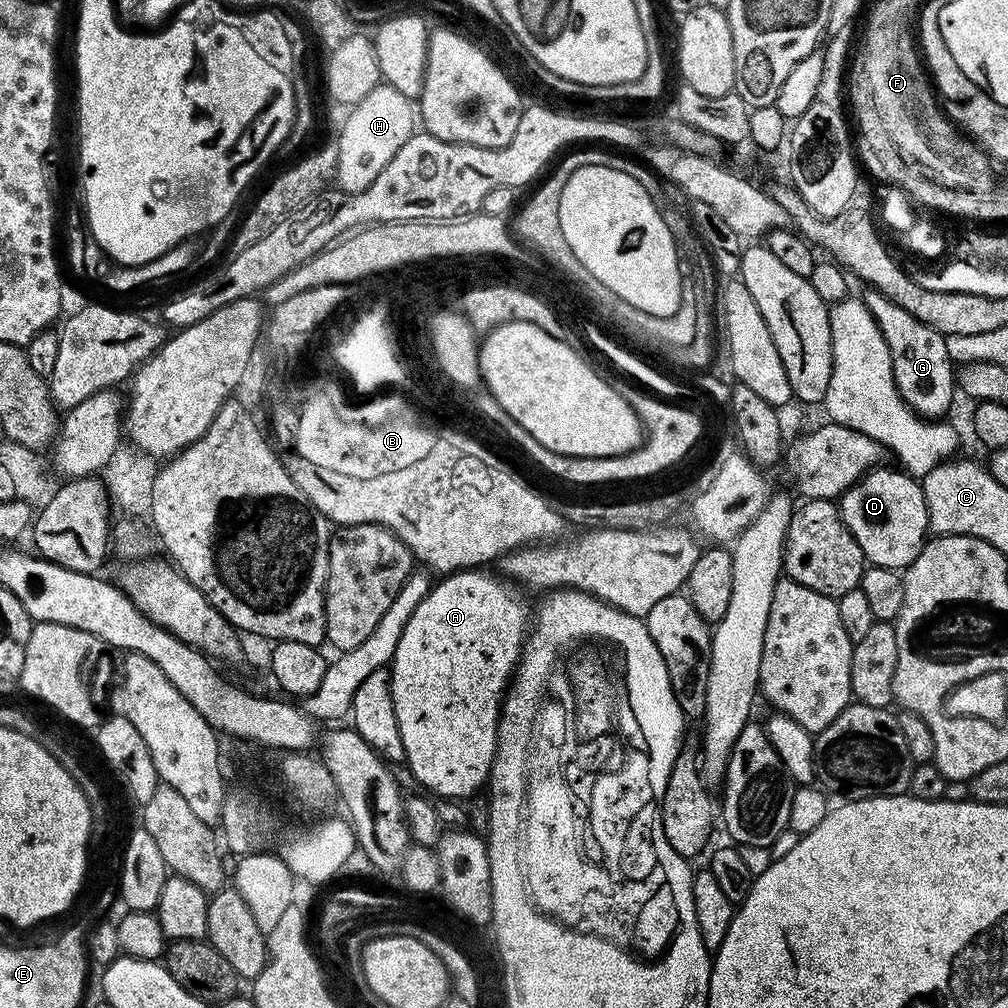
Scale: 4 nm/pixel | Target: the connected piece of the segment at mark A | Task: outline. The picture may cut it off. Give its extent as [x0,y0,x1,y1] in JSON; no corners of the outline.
[390,570,530,801]

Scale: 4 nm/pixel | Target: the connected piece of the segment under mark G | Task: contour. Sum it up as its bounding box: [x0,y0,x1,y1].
[862,291,958,418]

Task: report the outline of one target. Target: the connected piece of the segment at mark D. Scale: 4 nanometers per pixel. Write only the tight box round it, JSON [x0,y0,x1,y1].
[838,466,930,570]

